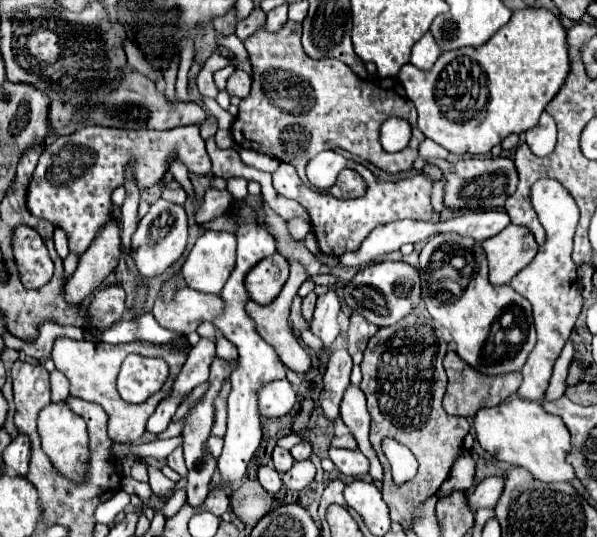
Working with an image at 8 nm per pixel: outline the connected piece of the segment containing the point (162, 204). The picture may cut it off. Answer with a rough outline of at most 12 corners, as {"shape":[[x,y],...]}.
{"shape":[[156,200],[134,234],[144,278],[170,268],[186,248],[186,210]]}

